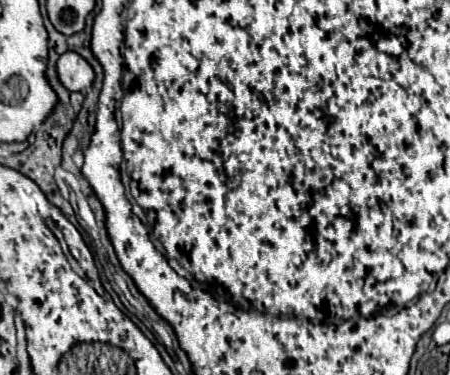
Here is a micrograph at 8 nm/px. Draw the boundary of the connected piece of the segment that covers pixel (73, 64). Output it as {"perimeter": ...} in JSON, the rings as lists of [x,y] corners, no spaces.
{"perimeter":[[[67,51],[59,57],[57,75],[59,75],[59,81],[69,91],[83,91],[83,89],[91,87],[91,83],[95,79],[91,65],[81,55],[77,55],[73,51]]]}

